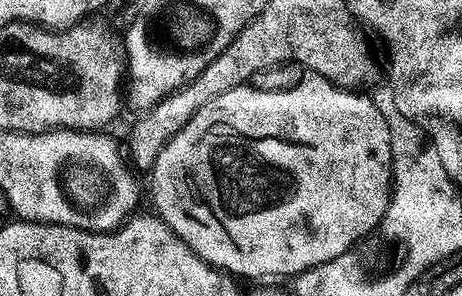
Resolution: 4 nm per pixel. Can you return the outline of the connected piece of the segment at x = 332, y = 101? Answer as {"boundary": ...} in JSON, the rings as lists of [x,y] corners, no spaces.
{"boundary":[[[310,72],[306,76],[291,90],[257,90],[254,84],[245,84],[216,97],[191,116],[184,128],[173,134],[149,171],[150,190],[154,193],[153,209],[157,217],[168,228],[172,228],[172,232],[176,232],[176,236],[180,236],[180,240],[184,240],[192,252],[199,254],[208,265],[221,268],[227,275],[274,278],[277,274],[299,274],[316,264],[324,264],[328,260],[336,260],[336,256],[351,253],[357,247],[354,245],[365,234],[370,234],[373,230],[375,233],[381,227],[382,218],[386,215],[394,181],[394,157],[390,121],[387,120],[383,107],[378,107],[364,94],[366,92],[338,86],[324,75]]]}

